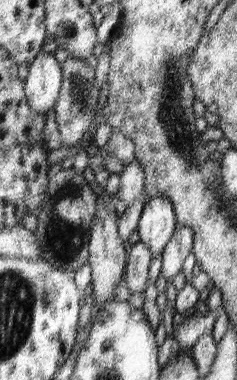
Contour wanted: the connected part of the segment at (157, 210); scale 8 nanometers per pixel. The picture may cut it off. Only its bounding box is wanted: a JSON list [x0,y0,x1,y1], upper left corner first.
[137,196,176,256]

